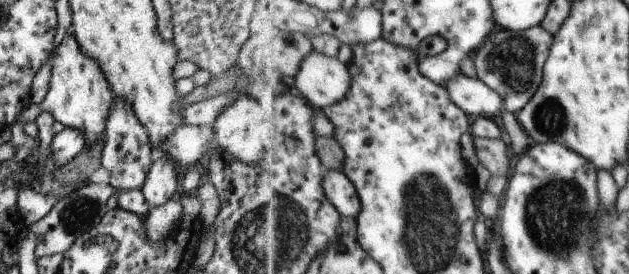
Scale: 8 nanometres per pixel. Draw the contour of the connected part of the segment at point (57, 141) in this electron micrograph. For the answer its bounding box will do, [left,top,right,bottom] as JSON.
[48,127,85,168]

